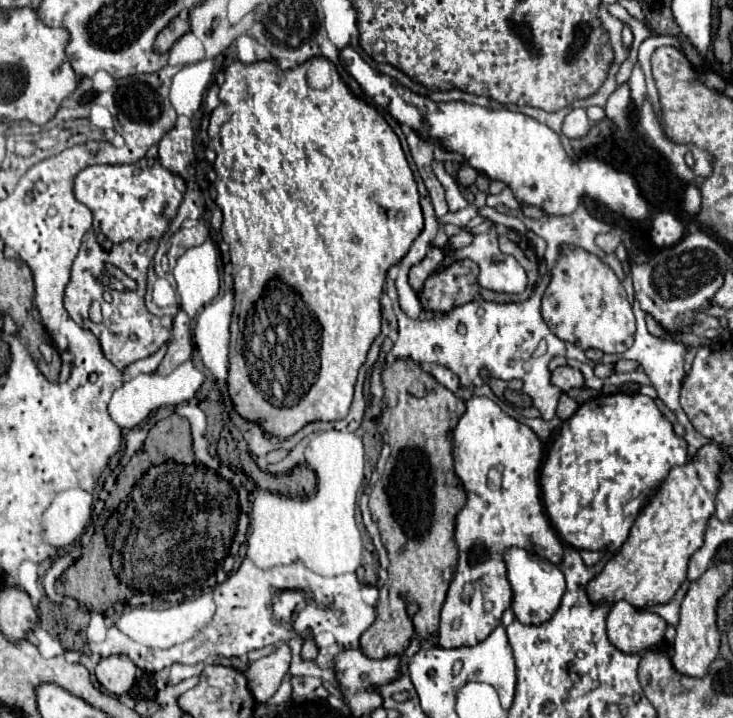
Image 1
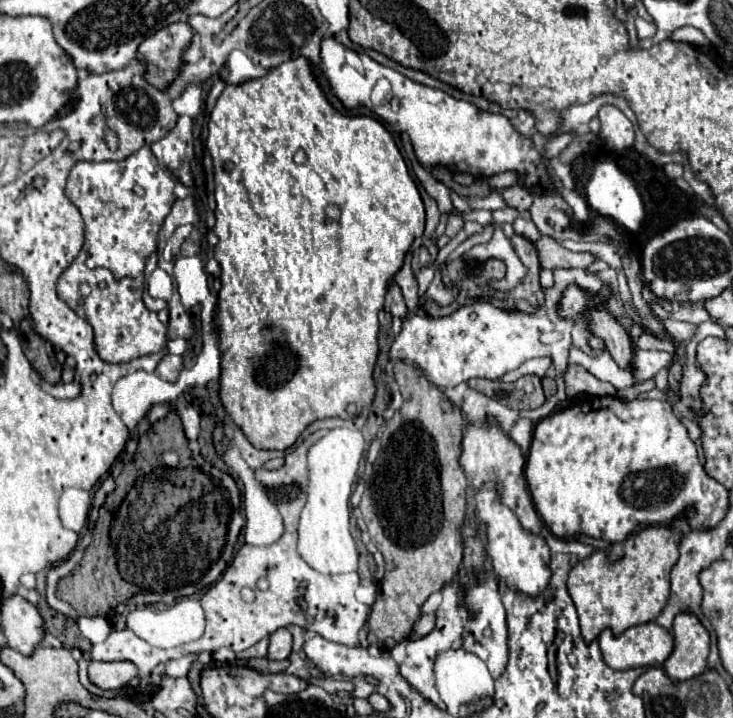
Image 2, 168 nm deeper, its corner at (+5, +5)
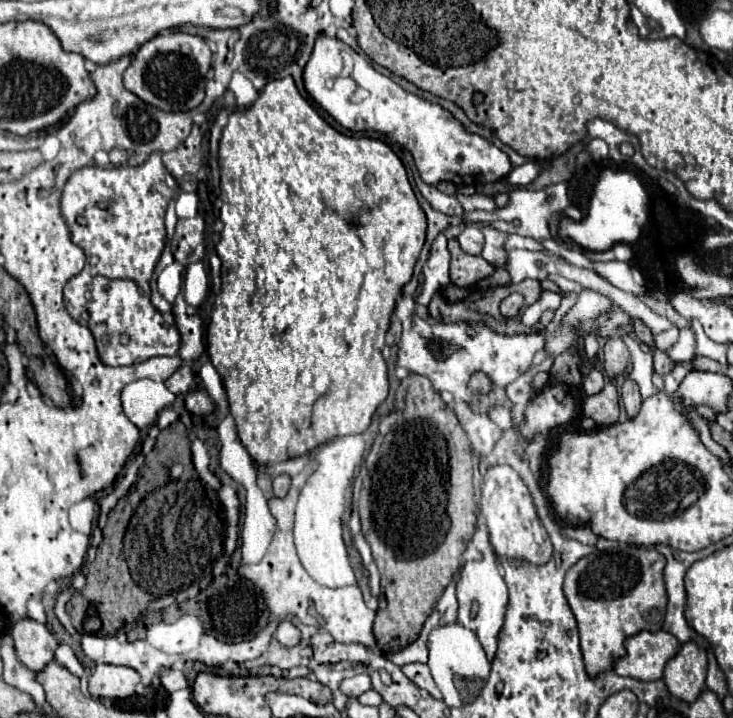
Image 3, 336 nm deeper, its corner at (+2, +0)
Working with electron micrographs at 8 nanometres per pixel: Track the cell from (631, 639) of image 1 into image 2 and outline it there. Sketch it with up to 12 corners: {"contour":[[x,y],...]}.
{"contour":[[658,623],[600,633],[608,667],[662,667],[674,637]]}

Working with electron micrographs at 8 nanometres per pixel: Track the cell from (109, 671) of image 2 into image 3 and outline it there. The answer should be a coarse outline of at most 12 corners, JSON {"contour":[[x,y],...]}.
{"contour":[[97,664],[89,692],[99,698],[135,694],[133,668]]}

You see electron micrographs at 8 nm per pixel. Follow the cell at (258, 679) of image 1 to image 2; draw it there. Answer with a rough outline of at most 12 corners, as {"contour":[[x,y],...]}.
{"contour":[[292,633],[270,635],[268,659],[284,661],[292,651]]}

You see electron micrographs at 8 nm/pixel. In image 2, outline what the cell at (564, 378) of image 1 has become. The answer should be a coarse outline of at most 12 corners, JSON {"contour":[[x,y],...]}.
{"contour":[[580,365],[566,371],[568,399],[580,393],[614,397],[614,385],[596,379]]}

